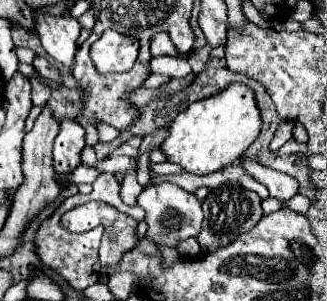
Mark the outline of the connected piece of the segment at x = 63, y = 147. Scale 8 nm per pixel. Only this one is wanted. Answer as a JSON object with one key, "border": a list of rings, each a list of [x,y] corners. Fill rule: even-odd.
{"border":[[[62,120],[60,134],[54,140],[54,170],[66,176],[78,168],[84,146],[84,128],[76,120]]]}

